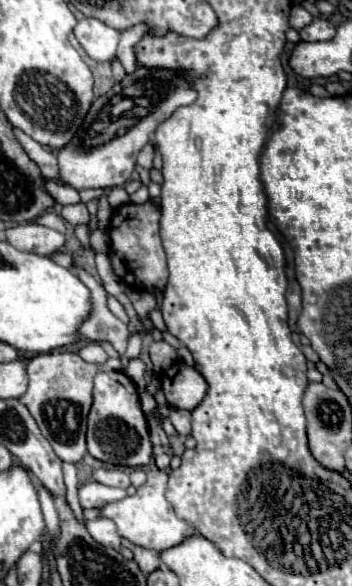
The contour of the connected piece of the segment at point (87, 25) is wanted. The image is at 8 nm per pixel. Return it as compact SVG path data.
M83 18L75 26L75 36L83 50L99 62L109 62L115 58L117 44L119 44L119 32L109 28L107 24L95 20L95 18Z

